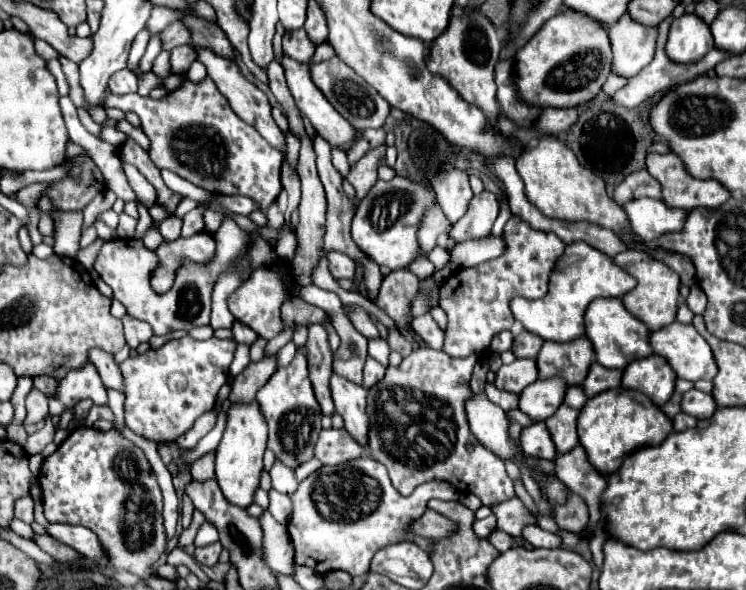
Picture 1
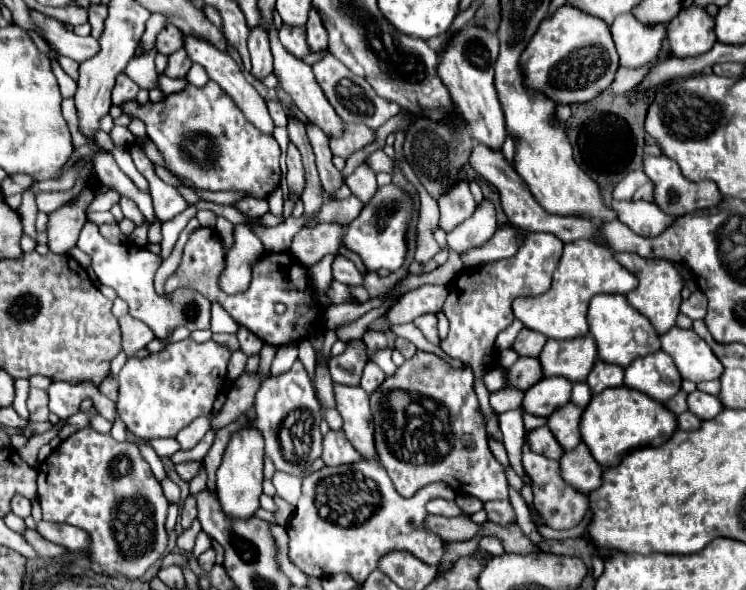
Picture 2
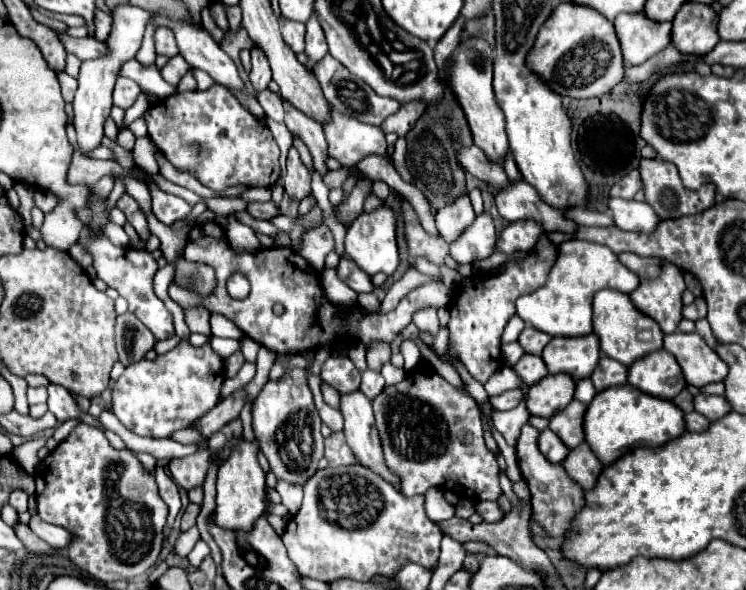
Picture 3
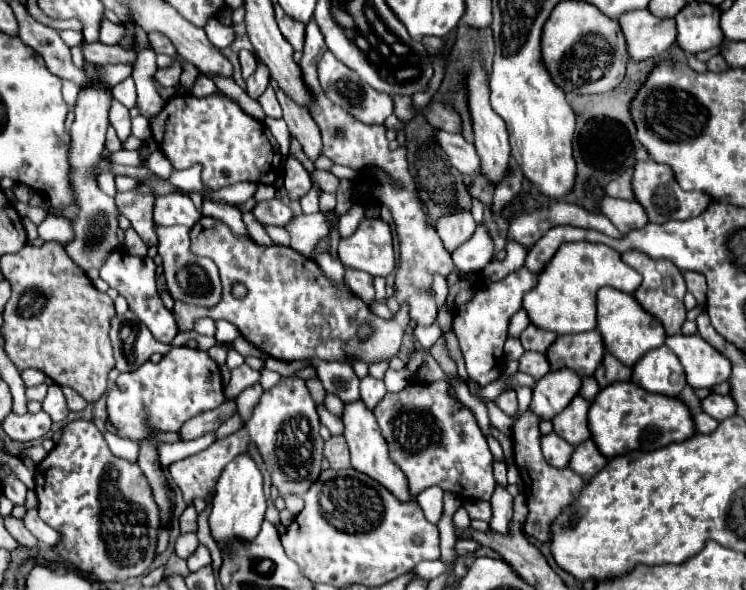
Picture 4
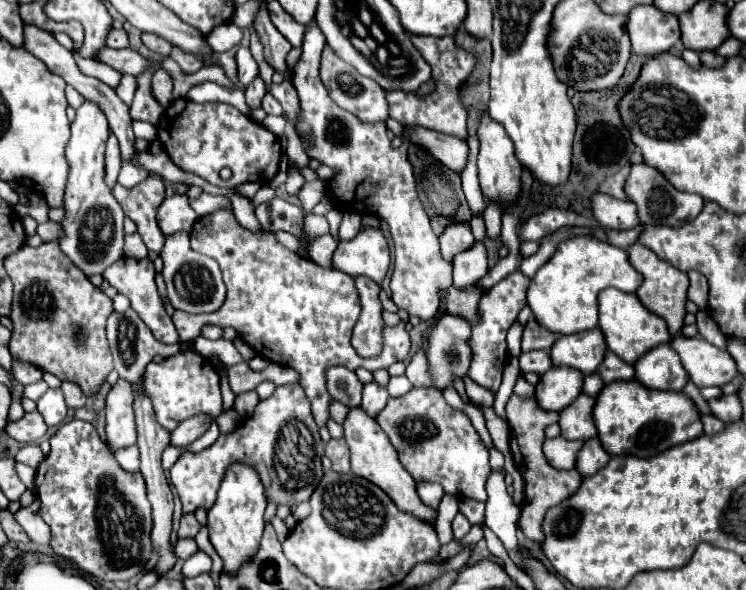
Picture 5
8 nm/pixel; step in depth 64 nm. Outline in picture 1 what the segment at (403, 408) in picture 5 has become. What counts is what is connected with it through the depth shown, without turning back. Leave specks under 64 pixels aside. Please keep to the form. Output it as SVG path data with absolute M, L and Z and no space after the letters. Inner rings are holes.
M418 348L400 366L390 366L386 376L368 390L370 456L388 468L394 488L402 496L410 496L424 482L444 480L458 492L478 496L484 506L514 498L504 462L468 426L466 400L472 396L470 376L476 362L478 356L454 360L442 350Z

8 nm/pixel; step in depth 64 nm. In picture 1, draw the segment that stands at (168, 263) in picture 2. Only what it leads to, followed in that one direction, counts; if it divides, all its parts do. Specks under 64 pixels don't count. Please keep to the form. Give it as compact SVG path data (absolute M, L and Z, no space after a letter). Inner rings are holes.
M196 208L190 214L184 216L184 226L181 228L181 237L188 238L192 234L198 234L204 230L204 222L202 222L202 212L204 208Z

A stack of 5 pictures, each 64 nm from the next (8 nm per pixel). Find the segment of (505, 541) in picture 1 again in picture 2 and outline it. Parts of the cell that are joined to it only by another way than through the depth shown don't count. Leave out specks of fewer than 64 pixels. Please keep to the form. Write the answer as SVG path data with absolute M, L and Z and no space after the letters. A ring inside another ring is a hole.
M482 538L478 542L478 550L484 550L484 552L490 552L490 554L502 554L504 548L502 548L502 542L498 538Z

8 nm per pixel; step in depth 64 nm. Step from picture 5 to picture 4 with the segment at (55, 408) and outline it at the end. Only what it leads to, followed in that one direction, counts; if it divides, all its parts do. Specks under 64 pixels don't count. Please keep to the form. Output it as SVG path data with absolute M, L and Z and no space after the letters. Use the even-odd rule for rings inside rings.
M56 384L48 388L48 394L42 402L42 410L52 418L52 422L64 422L64 418L68 416L66 398L64 398L62 390L58 390Z

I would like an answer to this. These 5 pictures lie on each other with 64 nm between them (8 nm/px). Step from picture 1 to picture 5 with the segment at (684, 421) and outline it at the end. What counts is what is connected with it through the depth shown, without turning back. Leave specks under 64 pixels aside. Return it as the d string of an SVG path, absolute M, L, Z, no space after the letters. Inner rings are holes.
M702 416L702 424L704 424L704 434L718 434L726 428L726 424L716 416Z

